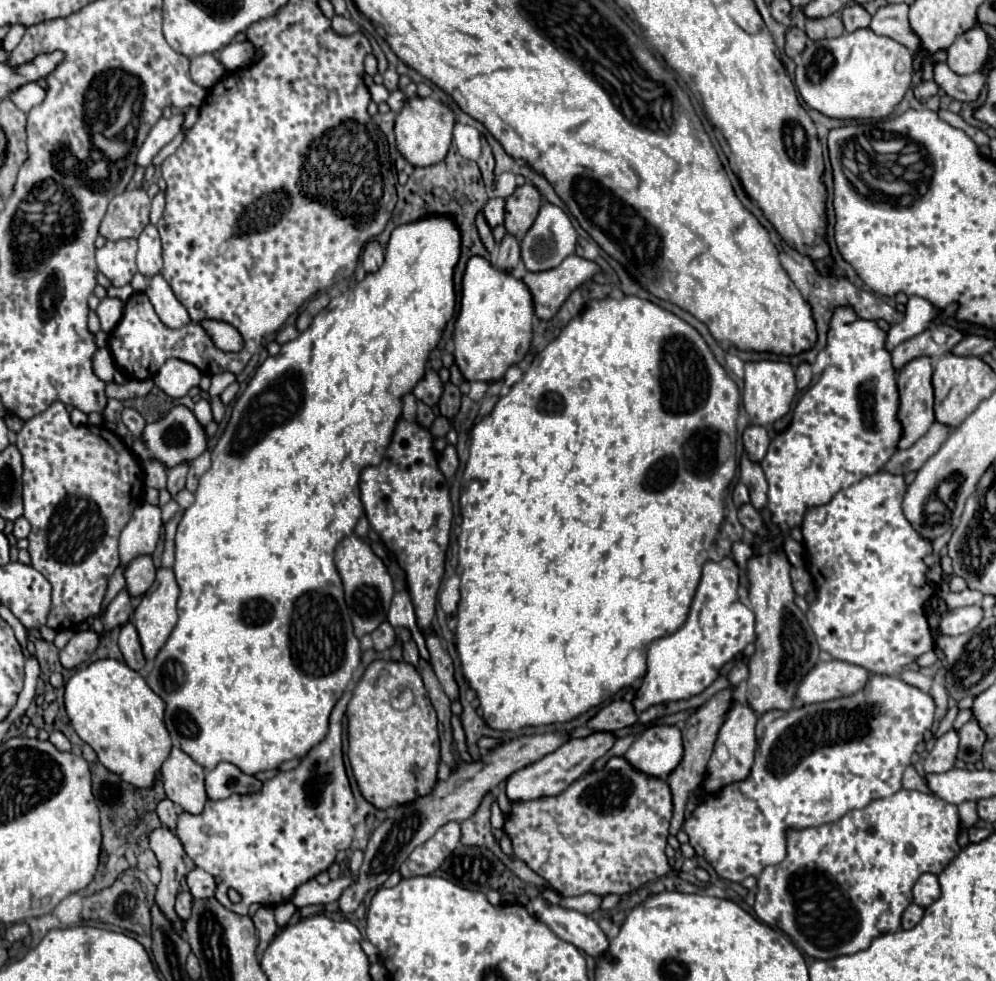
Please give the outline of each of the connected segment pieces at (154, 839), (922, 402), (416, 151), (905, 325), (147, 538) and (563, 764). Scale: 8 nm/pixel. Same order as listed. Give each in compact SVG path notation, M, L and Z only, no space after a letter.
M166 826L150 834L150 848L156 854L162 872L162 880L156 892L156 906L162 906L162 914L166 914L166 918L170 918L174 926L178 926L178 934L184 934L182 918L174 914L174 898L178 894L178 884L182 876L186 876L194 868L194 862L186 858L182 842L178 842L178 838Z
M922 356L912 362L908 362L896 376L898 380L898 392L900 392L900 404L898 404L898 420L902 422L902 438L898 440L898 450L906 450L906 446L912 446L926 434L926 430L934 424L934 390L932 390L932 364L930 358Z
M410 98L406 100L402 112L396 116L396 146L404 160L408 160L414 168L426 168L442 162L442 158L448 154L448 148L452 144L452 128L454 128L454 112L432 100L432 98Z
M912 296L906 304L906 318L900 324L894 324L888 330L886 338L886 350L894 350L898 342L906 342L906 338L914 338L922 330L928 328L928 324L940 314L928 300Z
M150 504L138 506L132 520L120 534L120 566L126 568L126 562L130 562L130 558L138 558L138 554L154 554L160 538L160 528L160 508Z
M594 732L586 738L570 738L566 746L560 746L554 750L554 754L546 754L542 762L534 762L534 766L526 766L526 770L518 770L518 774L512 774L508 778L508 798L512 802L518 800L536 800L540 796L556 796L560 794L568 784L572 784L576 778L580 778L596 760L600 760L616 742L618 738L612 732Z

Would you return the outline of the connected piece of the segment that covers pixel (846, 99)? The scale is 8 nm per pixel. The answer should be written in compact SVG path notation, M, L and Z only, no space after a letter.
M856 30L852 34L842 34L838 38L824 38L818 42L808 42L806 50L796 58L796 86L804 102L824 116L838 120L854 118L888 118L892 110L900 104L906 90L912 84L912 54L902 44L892 38L876 36L872 30Z

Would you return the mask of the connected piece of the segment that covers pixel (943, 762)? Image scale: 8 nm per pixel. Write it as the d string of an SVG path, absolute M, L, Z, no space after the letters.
M950 730L936 740L934 750L926 756L924 760L926 774L940 774L952 770L956 762L956 752L958 752L958 734Z

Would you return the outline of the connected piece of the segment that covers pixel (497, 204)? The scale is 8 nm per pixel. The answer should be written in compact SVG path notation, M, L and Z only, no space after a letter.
M496 198L496 200L488 200L484 210L482 210L486 222L490 224L490 228L498 226L504 222L504 200L502 198Z

